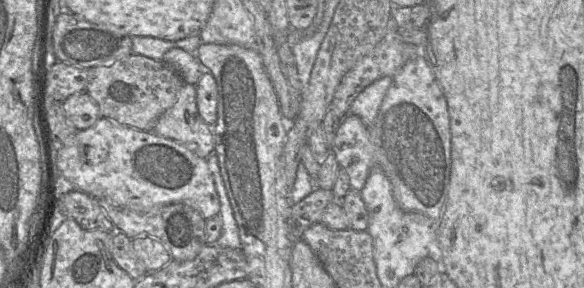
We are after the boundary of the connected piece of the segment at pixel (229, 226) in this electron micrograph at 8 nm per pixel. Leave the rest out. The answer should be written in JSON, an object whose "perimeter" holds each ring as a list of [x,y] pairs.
{"perimeter":[[[212,152],[206,159],[220,199],[222,227],[220,236],[215,244],[221,247],[229,247],[233,249],[241,248],[238,226],[221,176],[218,157],[215,152]]]}

